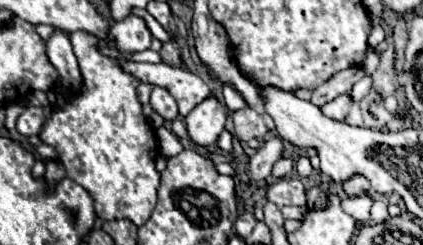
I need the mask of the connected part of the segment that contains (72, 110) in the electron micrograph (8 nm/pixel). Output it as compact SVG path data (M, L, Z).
M129 16L129 20L111 22L109 24L111 40L99 38L91 32L77 30L71 34L73 52L79 60L79 72L83 76L83 84L79 92L71 94L63 106L53 108L51 118L45 122L45 126L39 132L39 138L43 144L49 144L57 152L57 160L65 166L67 178L83 186L95 200L95 212L101 220L115 220L115 218L127 218L135 226L143 226L157 204L157 190L159 190L159 170L155 168L155 158L159 154L155 132L149 124L149 120L143 114L143 104L137 96L137 86L141 84L137 76L123 70L123 66L129 60L113 58L101 54L101 48L117 48L119 52L141 52L151 46L151 32L145 26L145 22L139 16Z

